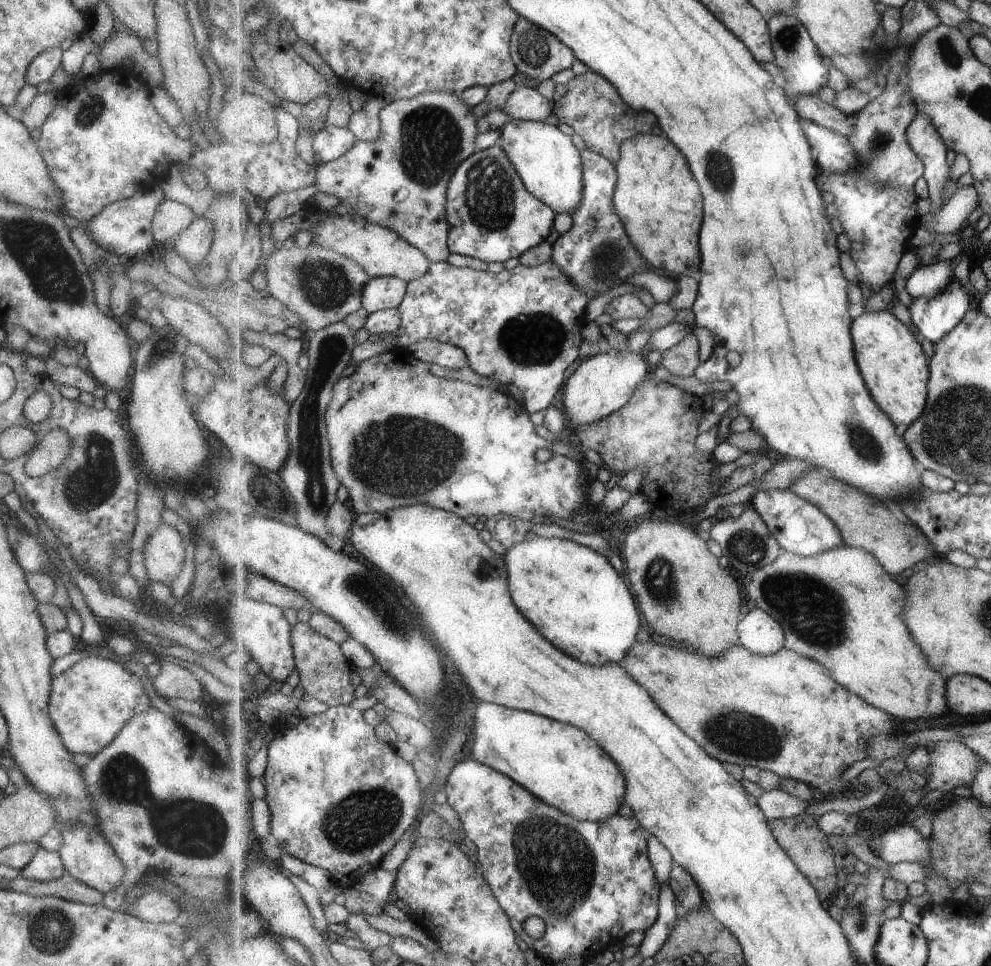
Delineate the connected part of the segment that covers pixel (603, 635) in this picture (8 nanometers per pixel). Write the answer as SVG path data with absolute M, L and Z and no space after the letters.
M535 536L528 542L516 544L503 558L515 604L519 604L519 610L543 632L543 636L547 636L547 640L555 640L563 652L571 652L571 656L583 660L583 664L615 662L621 665L627 658L641 630L641 614L623 574L615 570L606 556L567 539Z

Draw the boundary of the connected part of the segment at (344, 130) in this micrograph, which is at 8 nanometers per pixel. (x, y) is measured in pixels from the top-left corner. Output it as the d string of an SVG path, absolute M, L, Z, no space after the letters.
M326 125L313 138L315 160L319 165L341 158L359 142L349 127Z

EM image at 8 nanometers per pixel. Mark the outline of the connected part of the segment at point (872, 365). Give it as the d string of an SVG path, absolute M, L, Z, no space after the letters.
M886 309L877 313L862 313L854 320L852 336L855 358L871 396L896 425L909 428L926 410L929 398L930 357L919 340L899 318Z

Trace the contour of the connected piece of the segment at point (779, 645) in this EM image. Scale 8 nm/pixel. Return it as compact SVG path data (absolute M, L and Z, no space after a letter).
M753 609L739 623L739 642L742 647L760 655L772 655L786 646L786 632L774 616Z

